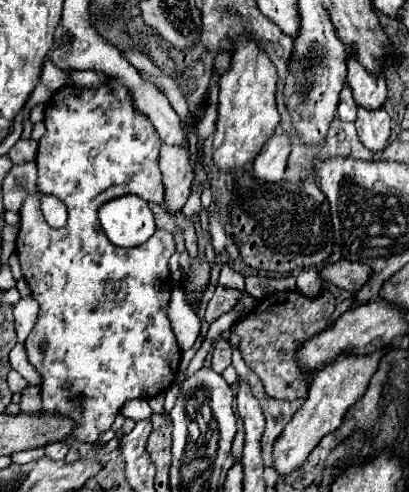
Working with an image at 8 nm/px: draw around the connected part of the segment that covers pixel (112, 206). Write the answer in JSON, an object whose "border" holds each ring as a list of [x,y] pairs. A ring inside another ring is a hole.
{"border":[[[123,195],[103,203],[99,221],[109,241],[125,249],[145,243],[155,233],[149,203],[137,195]]]}

